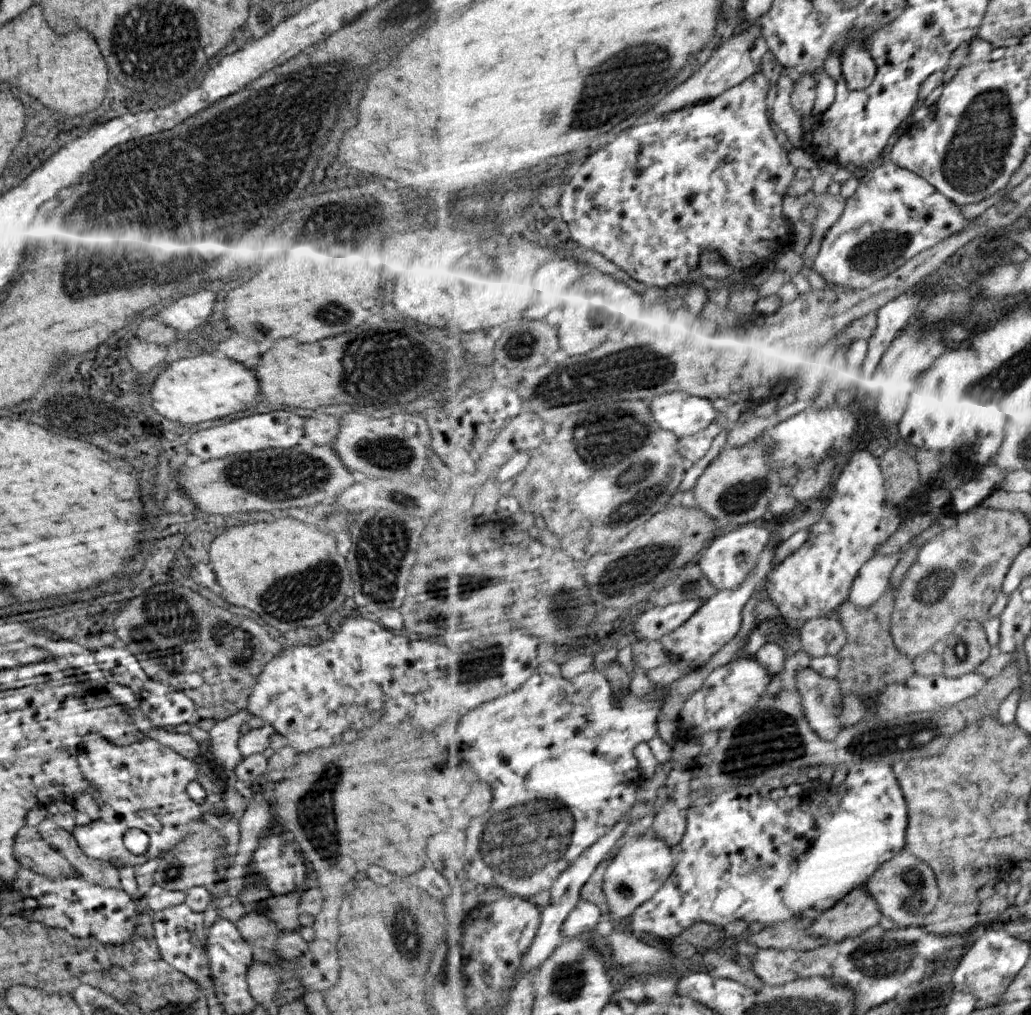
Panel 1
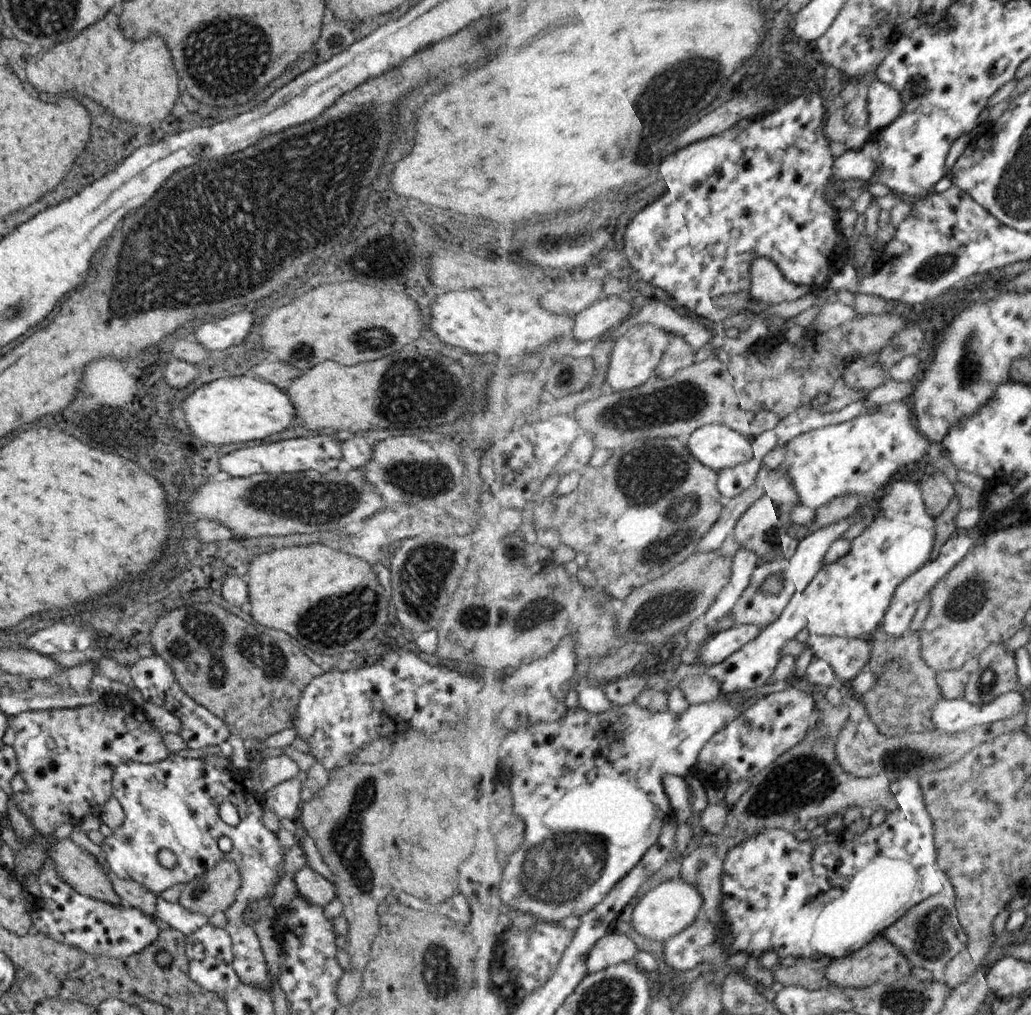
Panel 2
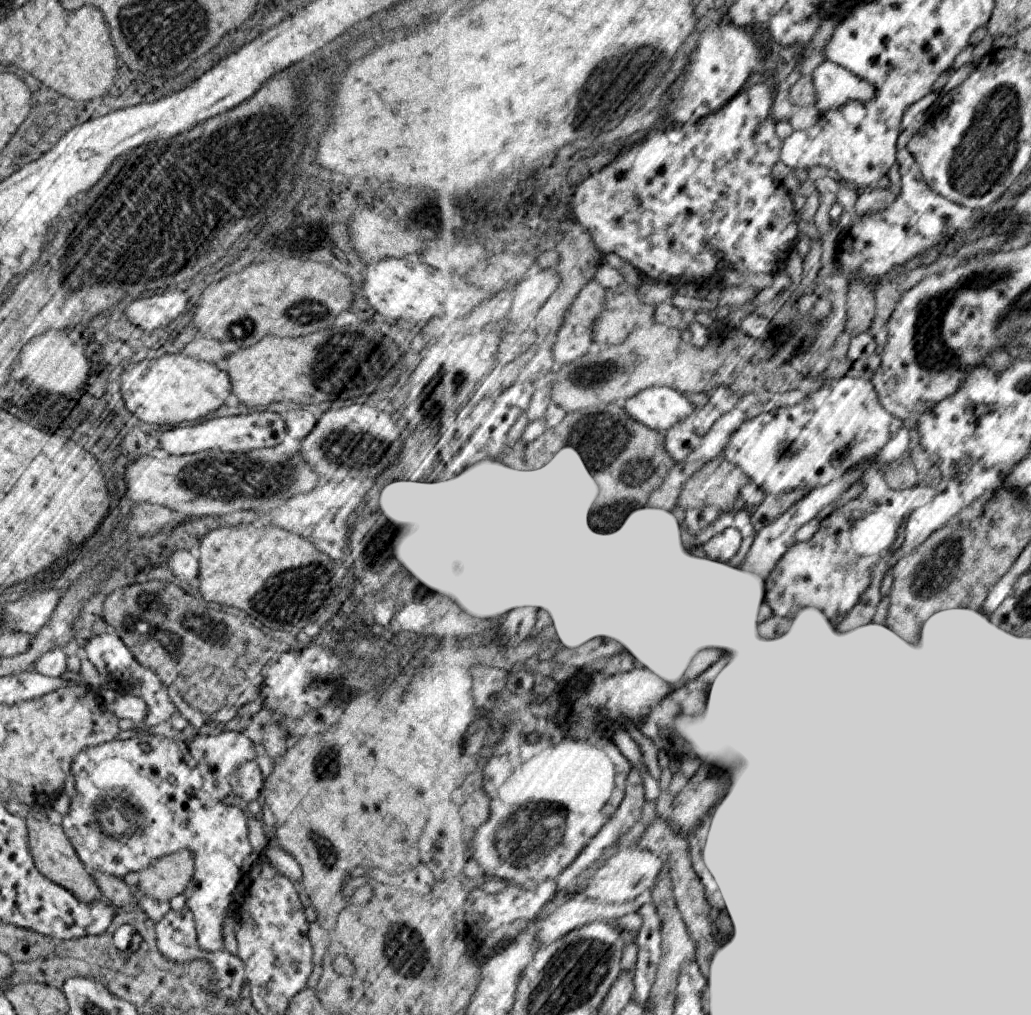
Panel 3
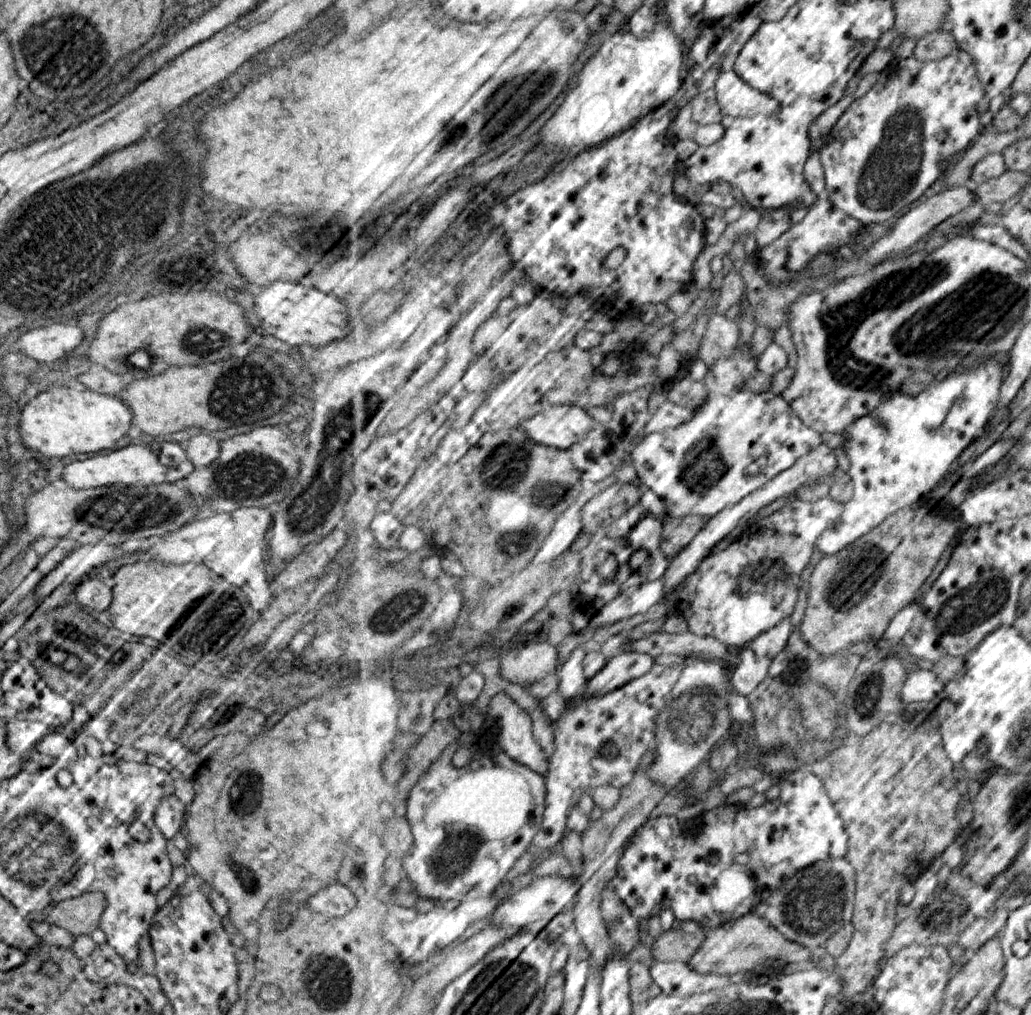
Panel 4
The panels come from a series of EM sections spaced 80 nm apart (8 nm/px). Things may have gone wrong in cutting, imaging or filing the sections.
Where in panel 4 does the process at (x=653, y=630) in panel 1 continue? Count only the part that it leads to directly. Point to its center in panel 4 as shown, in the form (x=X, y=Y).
(x=635, y=601)

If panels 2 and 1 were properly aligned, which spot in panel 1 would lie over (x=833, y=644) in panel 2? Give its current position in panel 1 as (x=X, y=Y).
(x=805, y=628)

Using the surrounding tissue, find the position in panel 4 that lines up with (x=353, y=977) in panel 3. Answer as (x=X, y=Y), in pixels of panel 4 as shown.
(x=277, y=1005)

